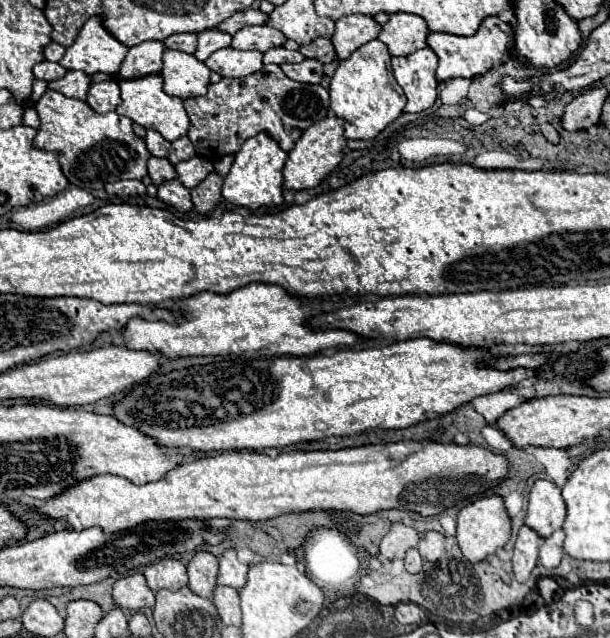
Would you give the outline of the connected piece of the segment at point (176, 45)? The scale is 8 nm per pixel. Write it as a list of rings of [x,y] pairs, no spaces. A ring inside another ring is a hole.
[[[177,33],[165,39],[167,49],[179,49],[185,53],[195,53],[197,47],[197,35],[195,33]]]

